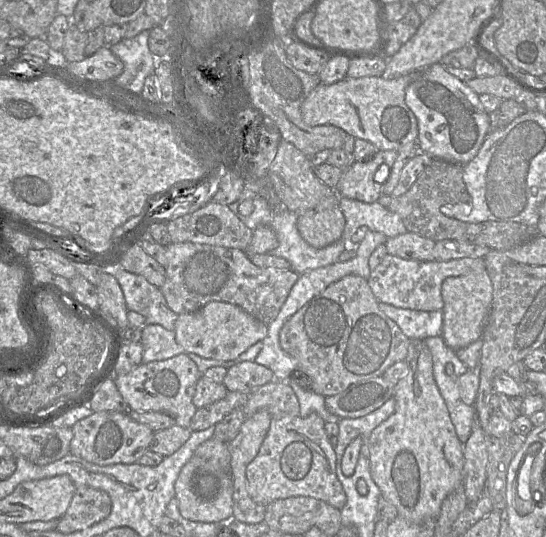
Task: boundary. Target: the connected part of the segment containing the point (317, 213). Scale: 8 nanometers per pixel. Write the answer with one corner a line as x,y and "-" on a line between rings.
338,204
297,214
299,233
314,248
324,248
338,241
343,234
345,217

